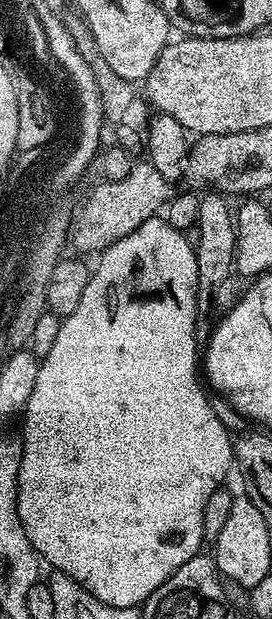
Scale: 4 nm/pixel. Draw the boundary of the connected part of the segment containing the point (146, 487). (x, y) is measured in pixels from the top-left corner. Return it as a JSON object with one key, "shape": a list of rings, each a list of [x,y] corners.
{"shape":[[[155,217],[144,221],[140,225],[140,229],[128,233],[128,237],[120,237],[120,241],[116,241],[97,256],[98,264],[93,264],[88,286],[84,289],[80,302],[76,304],[76,309],[72,309],[70,315],[61,320],[59,333],[56,335],[56,341],[52,344],[52,349],[48,350],[47,355],[40,359],[38,372],[36,373],[36,386],[32,389],[32,397],[28,397],[26,410],[20,416],[20,422],[22,422],[22,439],[20,438],[22,460],[18,470],[18,516],[20,517],[20,525],[24,529],[28,541],[34,546],[35,552],[45,562],[47,559],[54,571],[59,571],[75,579],[81,587],[88,589],[88,593],[92,593],[92,597],[102,595],[108,597],[109,602],[134,603],[134,598],[147,595],[150,592],[150,587],[160,589],[160,585],[164,585],[164,581],[168,581],[168,577],[172,577],[172,573],[176,573],[176,569],[180,569],[180,565],[184,565],[184,561],[188,561],[192,556],[203,550],[204,505],[208,505],[208,497],[212,497],[212,493],[225,484],[222,482],[225,481],[226,474],[232,471],[236,463],[231,432],[226,429],[219,417],[216,417],[216,413],[213,412],[213,407],[210,404],[211,396],[202,392],[202,387],[198,384],[198,375],[200,379],[200,350],[194,340],[196,332],[194,322],[196,321],[197,309],[196,253],[194,252],[194,243],[191,240],[186,240],[186,238],[187,236],[183,232],[172,229],[172,225],[168,225],[165,217]]]}

